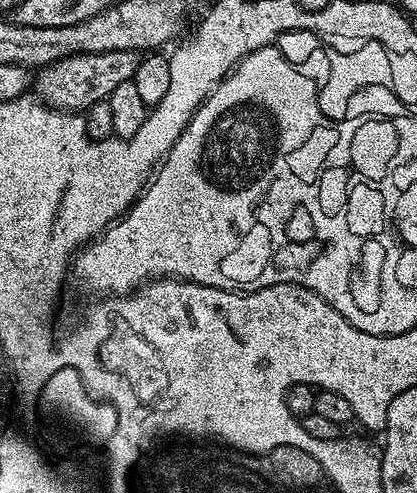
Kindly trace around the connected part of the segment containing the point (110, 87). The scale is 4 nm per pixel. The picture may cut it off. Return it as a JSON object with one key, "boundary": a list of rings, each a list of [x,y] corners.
{"boundary":[[[119,49],[107,53],[87,53],[86,55],[68,55],[66,59],[40,68],[35,75],[35,91],[48,106],[59,111],[84,113],[91,105],[104,103],[111,93],[123,83],[132,80],[135,69],[139,69],[142,52]]]}

